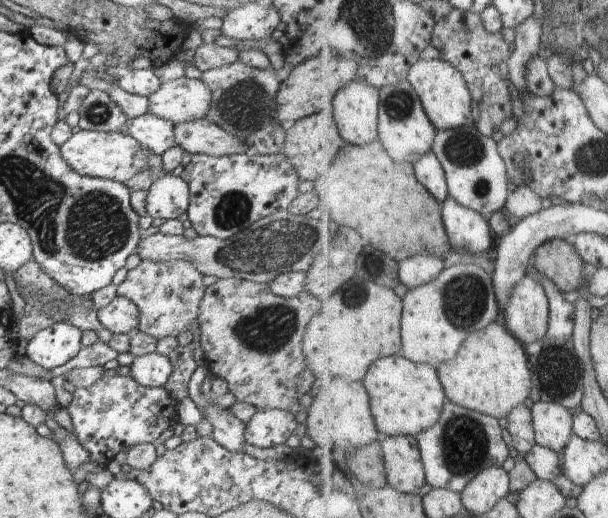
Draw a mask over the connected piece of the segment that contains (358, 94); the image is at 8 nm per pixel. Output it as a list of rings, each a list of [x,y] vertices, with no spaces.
[[[353,81],[338,93],[334,104],[337,123],[348,142],[367,145],[380,141],[381,88]]]

